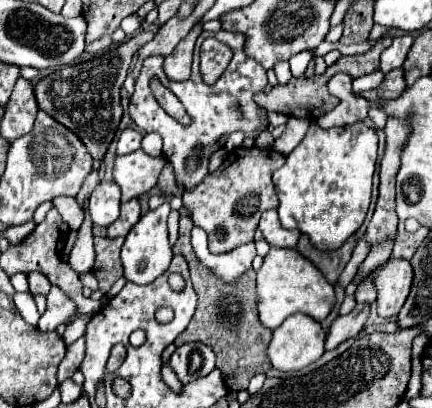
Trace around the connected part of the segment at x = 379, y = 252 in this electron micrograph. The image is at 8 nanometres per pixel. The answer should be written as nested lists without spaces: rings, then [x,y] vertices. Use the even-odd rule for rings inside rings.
[[[385,241],[379,245],[375,245],[370,249],[366,259],[359,266],[357,273],[348,287],[345,289],[346,295],[353,295],[356,292],[358,282],[367,276],[376,266],[385,263],[391,256],[394,244]]]

